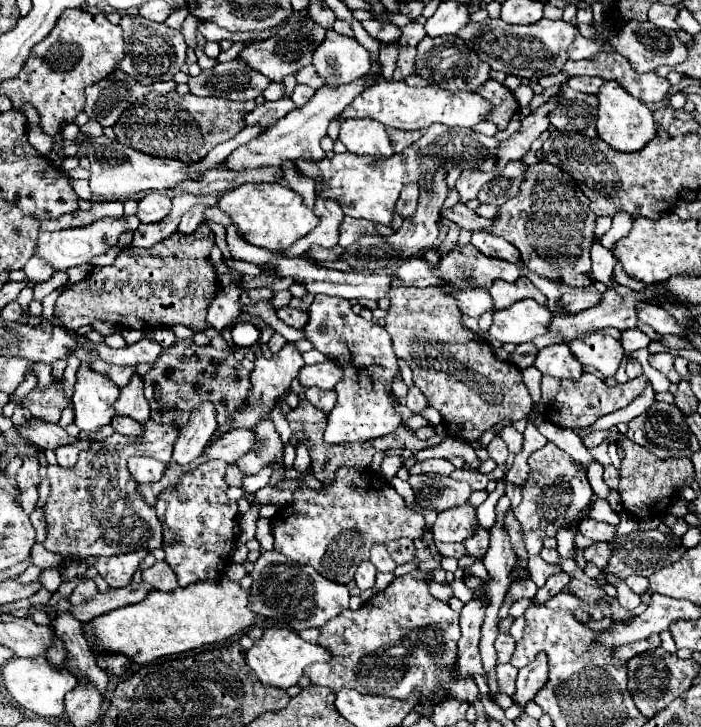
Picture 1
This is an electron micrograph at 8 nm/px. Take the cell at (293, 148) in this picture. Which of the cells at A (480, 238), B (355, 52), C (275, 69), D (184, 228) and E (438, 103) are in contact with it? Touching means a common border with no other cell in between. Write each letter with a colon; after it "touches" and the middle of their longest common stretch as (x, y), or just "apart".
A: apart
B: touches (347, 82)
C: apart
D: apart
E: touches (359, 94)

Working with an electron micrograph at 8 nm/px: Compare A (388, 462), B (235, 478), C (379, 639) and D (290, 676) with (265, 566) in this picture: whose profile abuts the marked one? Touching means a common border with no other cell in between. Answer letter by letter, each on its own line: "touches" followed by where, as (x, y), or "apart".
A: apart
B: apart
C: touches (334, 617)
D: touches (289, 628)

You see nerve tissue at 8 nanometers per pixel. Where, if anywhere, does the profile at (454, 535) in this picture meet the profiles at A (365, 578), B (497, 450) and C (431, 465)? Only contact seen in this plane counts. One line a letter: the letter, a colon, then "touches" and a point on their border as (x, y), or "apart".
A: apart
B: apart
C: apart

